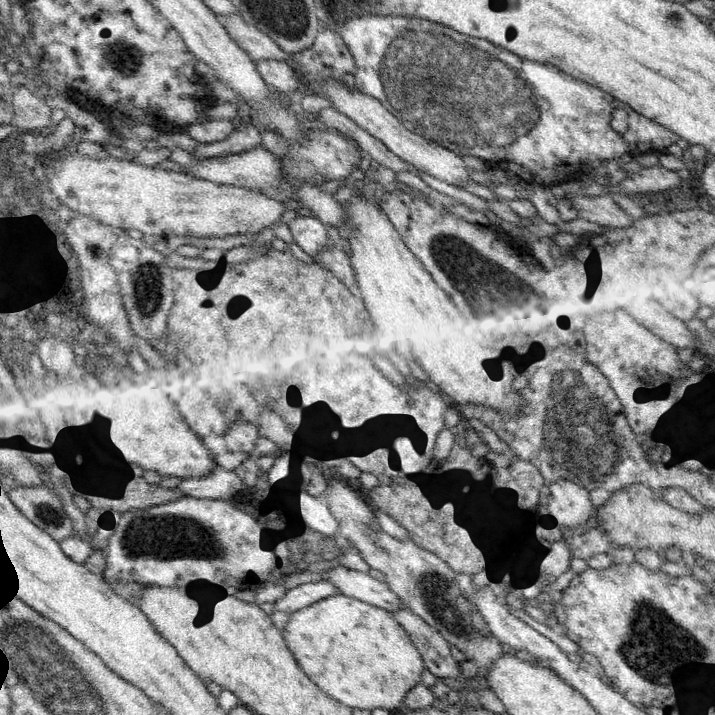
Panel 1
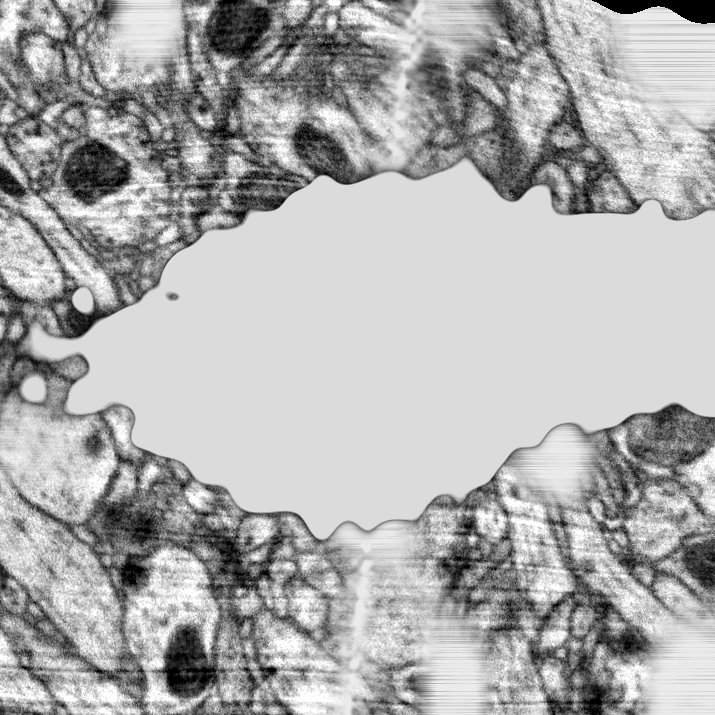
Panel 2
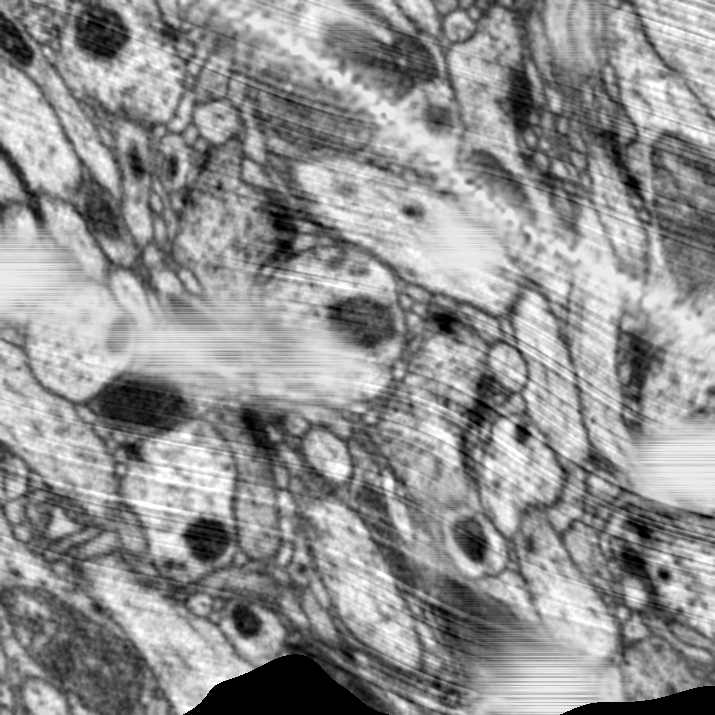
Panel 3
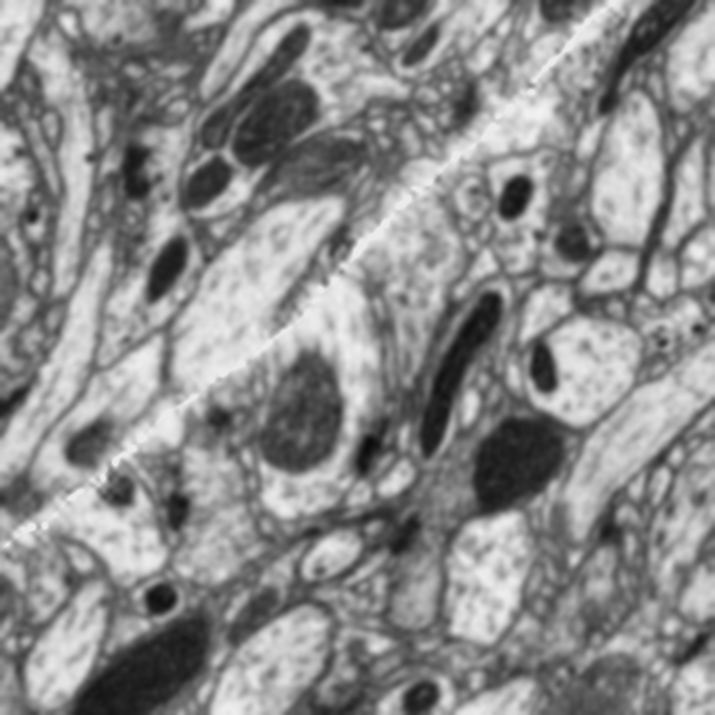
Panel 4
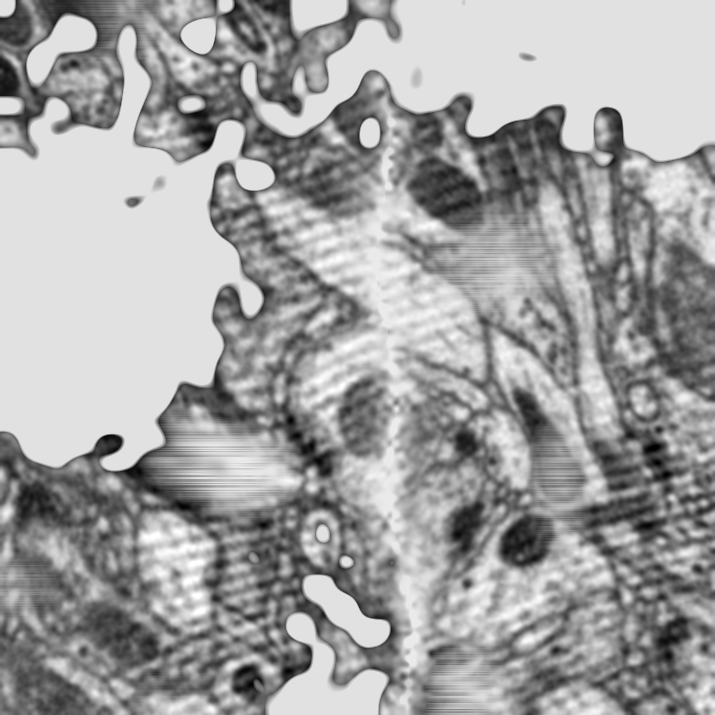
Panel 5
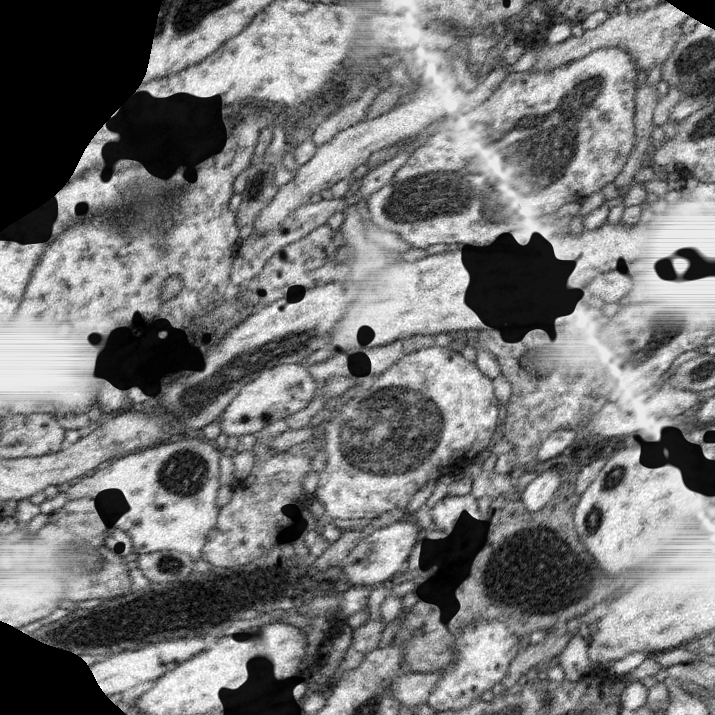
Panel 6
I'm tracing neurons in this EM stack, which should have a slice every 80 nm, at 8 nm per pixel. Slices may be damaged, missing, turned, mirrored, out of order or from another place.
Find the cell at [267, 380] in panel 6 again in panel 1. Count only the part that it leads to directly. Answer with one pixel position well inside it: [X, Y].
[309, 235]

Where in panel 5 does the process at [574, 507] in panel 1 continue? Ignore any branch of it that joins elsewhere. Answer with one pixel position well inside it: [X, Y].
[229, 194]

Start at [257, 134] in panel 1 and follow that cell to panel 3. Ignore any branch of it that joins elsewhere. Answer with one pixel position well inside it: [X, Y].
[571, 504]

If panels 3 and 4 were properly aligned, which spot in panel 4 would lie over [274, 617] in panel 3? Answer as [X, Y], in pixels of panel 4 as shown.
[387, 700]

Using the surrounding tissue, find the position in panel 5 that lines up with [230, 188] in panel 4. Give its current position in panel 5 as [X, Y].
[425, 209]

